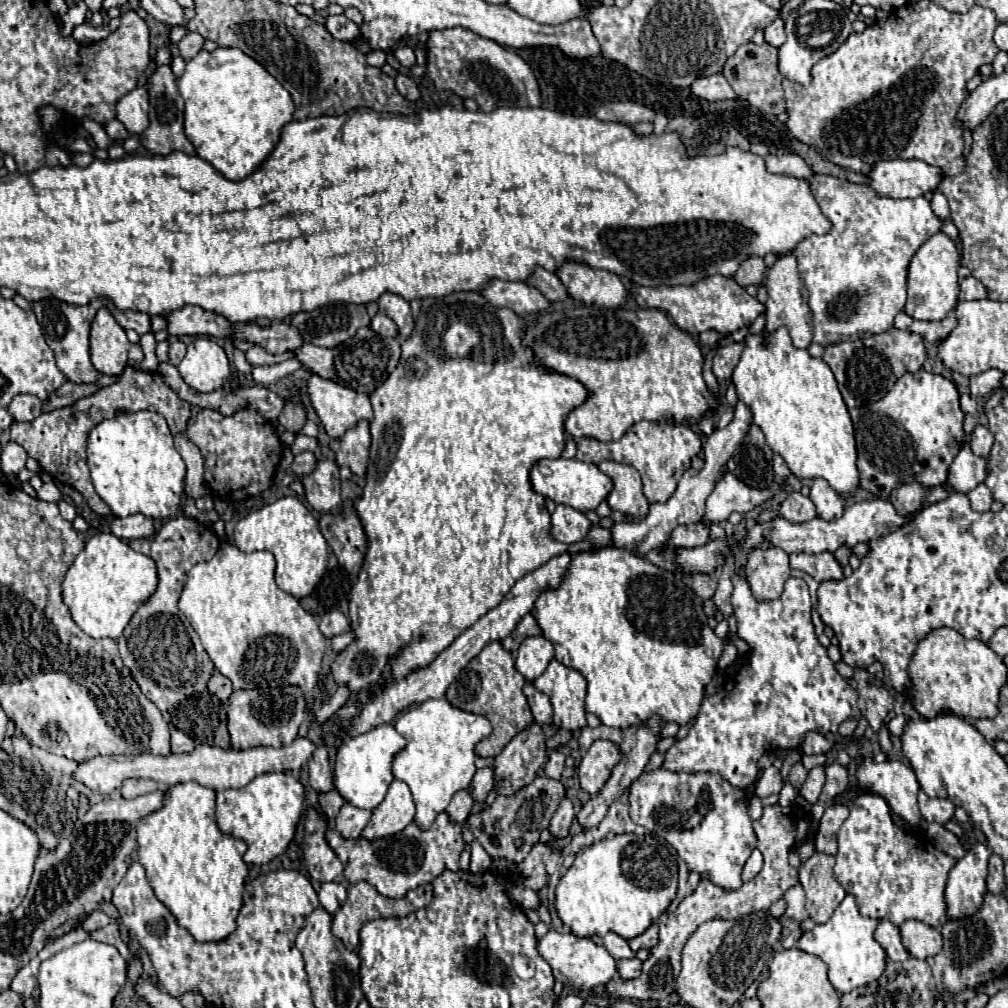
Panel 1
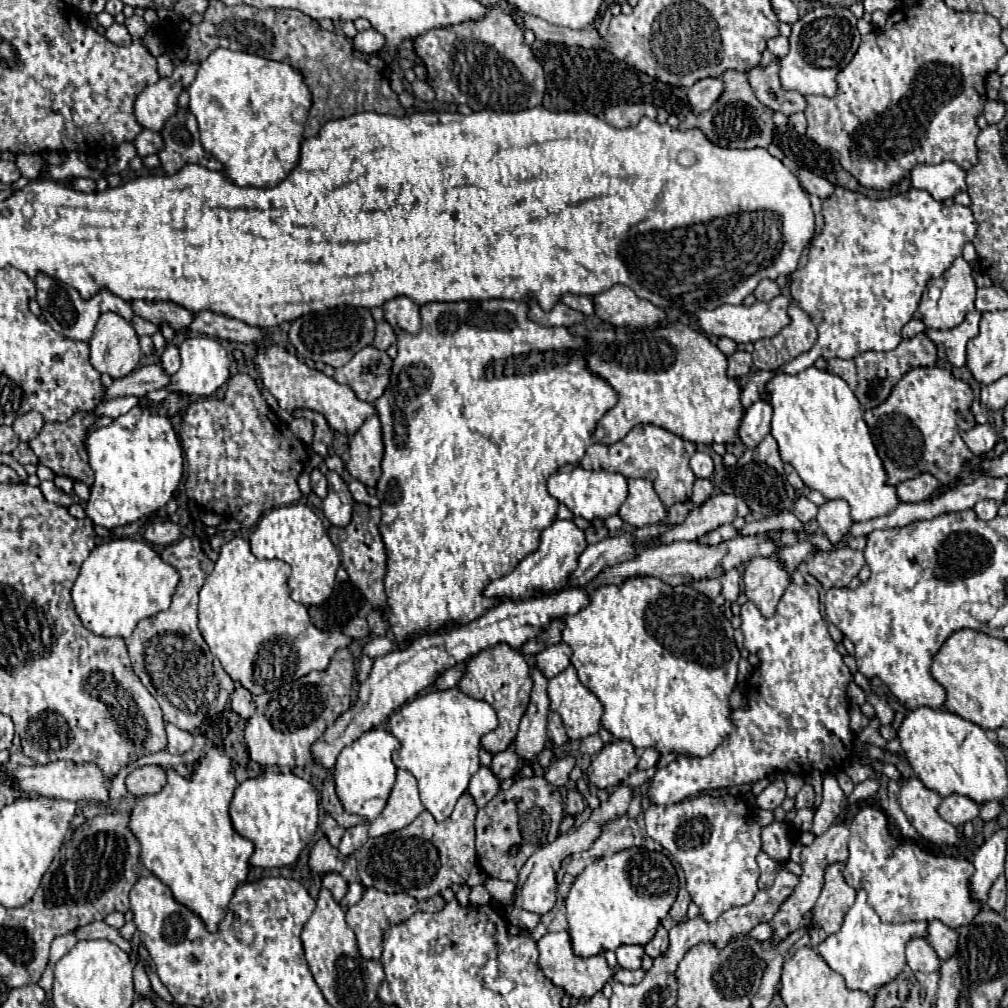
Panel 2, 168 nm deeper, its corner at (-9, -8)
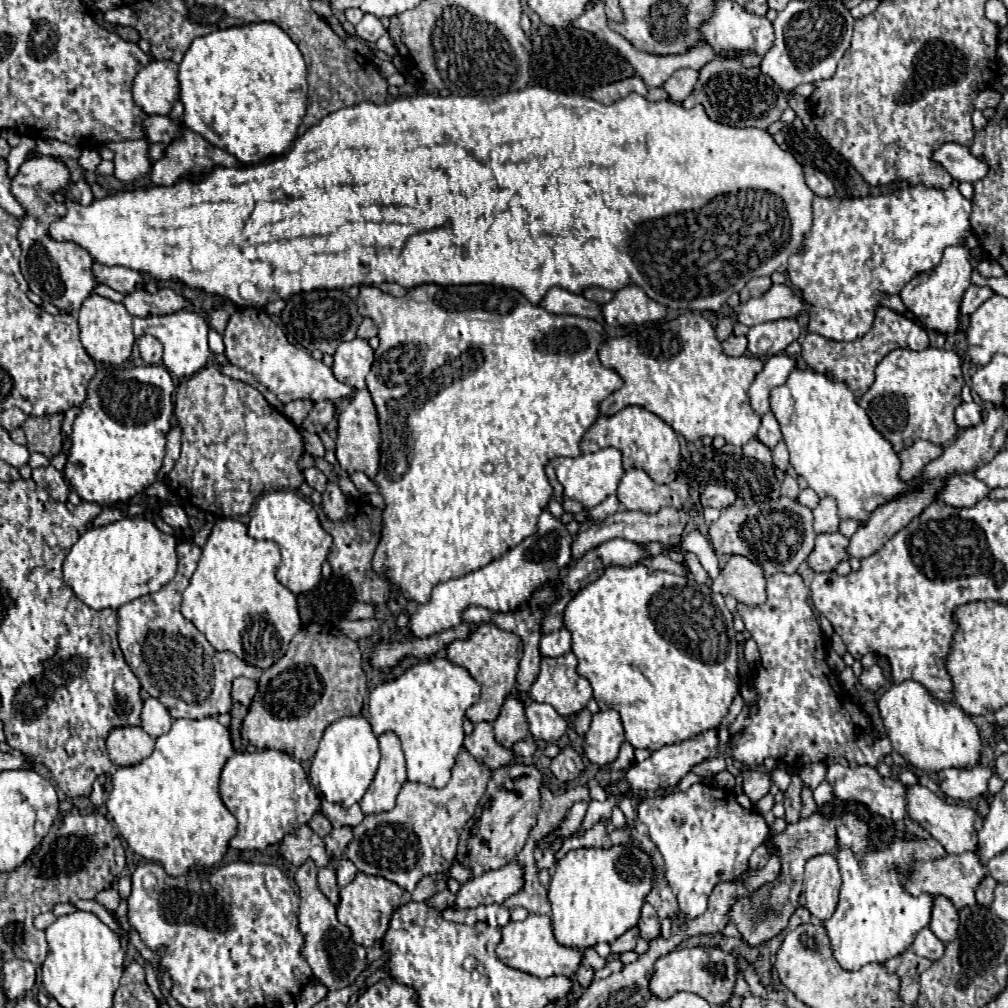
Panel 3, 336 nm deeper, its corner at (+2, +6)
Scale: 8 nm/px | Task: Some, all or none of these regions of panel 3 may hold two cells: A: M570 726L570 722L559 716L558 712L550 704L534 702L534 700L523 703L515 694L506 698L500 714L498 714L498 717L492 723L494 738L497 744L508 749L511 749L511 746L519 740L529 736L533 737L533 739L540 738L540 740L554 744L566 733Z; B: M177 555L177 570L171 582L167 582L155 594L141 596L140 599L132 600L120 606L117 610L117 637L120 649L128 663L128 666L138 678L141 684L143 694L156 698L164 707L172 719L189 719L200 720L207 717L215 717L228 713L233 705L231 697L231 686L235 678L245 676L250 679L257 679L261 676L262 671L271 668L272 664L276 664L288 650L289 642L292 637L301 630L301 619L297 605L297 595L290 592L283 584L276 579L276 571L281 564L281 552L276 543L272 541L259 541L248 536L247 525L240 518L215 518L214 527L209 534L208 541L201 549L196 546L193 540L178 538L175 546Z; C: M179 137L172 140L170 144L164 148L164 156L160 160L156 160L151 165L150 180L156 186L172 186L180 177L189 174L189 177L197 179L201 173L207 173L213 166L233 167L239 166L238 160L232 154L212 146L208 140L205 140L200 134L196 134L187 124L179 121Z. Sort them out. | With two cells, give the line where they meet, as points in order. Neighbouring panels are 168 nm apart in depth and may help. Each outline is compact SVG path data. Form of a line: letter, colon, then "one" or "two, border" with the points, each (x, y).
A: two, border (525, 703), (524, 716), (530, 735)
B: two, border (201, 549), (197, 565), (181, 594), (181, 613), (218, 651), (230, 651), (262, 670)
C: one

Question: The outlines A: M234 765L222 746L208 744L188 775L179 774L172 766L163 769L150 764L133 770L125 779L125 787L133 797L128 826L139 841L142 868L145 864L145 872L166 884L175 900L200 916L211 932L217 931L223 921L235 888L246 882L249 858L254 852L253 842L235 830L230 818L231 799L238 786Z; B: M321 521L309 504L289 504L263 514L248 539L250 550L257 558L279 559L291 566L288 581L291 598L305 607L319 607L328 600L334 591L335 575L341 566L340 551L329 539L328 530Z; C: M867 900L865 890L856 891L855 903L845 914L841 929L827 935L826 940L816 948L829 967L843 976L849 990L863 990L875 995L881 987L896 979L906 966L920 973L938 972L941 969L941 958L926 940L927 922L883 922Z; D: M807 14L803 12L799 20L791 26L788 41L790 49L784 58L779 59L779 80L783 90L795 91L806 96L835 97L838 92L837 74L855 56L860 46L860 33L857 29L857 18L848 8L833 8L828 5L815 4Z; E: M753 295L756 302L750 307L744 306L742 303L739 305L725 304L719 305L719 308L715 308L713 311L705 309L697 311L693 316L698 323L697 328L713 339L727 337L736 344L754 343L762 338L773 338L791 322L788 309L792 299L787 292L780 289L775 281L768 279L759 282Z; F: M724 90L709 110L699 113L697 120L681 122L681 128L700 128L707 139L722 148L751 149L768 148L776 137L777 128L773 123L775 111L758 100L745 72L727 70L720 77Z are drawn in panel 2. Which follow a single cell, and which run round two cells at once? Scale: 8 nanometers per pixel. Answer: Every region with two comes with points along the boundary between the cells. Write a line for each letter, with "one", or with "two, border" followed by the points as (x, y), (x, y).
A: two, border (166, 769), (166, 780), (156, 793), (144, 793), (133, 798)
B: one
C: two, border (925, 938), (914, 937), (906, 944), (905, 957), (907, 965)
D: one
E: two, border (783, 290), (768, 301), (756, 301)
F: one

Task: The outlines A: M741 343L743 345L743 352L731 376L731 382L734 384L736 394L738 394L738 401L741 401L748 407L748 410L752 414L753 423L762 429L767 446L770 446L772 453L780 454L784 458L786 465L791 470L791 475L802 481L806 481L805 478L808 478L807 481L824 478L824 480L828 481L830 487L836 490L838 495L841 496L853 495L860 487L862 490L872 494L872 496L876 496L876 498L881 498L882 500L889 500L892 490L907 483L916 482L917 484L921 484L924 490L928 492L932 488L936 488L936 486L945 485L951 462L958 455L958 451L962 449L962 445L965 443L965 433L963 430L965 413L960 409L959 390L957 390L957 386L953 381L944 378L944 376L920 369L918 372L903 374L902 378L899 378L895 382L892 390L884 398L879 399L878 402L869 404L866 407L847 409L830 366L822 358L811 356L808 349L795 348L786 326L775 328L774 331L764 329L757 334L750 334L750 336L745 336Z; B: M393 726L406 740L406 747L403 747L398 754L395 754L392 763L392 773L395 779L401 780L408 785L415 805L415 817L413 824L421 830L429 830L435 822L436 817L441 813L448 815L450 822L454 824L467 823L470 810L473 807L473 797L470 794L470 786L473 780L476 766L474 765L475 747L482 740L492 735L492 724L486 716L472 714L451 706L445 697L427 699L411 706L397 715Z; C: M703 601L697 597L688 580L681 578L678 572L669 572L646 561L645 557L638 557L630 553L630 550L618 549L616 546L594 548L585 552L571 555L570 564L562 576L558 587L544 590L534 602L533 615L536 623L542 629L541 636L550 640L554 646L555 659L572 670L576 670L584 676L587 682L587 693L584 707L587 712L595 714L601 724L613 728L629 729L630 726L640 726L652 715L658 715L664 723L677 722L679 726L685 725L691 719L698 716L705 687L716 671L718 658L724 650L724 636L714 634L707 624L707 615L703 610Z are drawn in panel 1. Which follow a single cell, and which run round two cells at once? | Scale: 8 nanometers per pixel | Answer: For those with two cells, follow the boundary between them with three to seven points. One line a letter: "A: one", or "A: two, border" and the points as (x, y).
A: two, border (849, 409), (848, 415), (853, 428), (859, 486)
B: two, border (468, 789), (460, 789), (445, 807), (445, 812)
C: one

